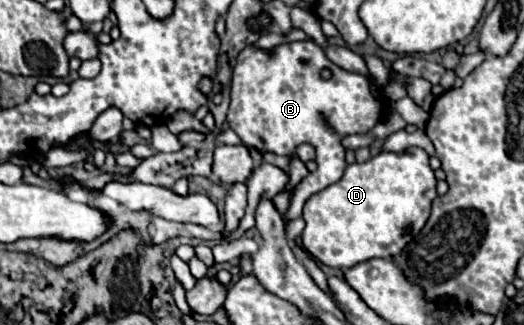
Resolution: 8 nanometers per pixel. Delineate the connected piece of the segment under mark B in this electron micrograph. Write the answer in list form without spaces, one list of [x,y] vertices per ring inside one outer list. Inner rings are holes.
[[[312,40],[286,42],[276,46],[274,52],[254,50],[252,46],[244,48],[236,58],[230,100],[226,122],[244,144],[278,156],[294,154],[296,146],[304,142],[316,150],[318,170],[310,172],[290,190],[290,206],[284,214],[286,222],[302,216],[302,208],[312,194],[342,178],[347,163],[340,138],[348,134],[368,134],[384,120],[388,102],[386,96],[372,94],[370,76],[338,68]],[[322,68],[332,70],[330,80],[320,78]]]

